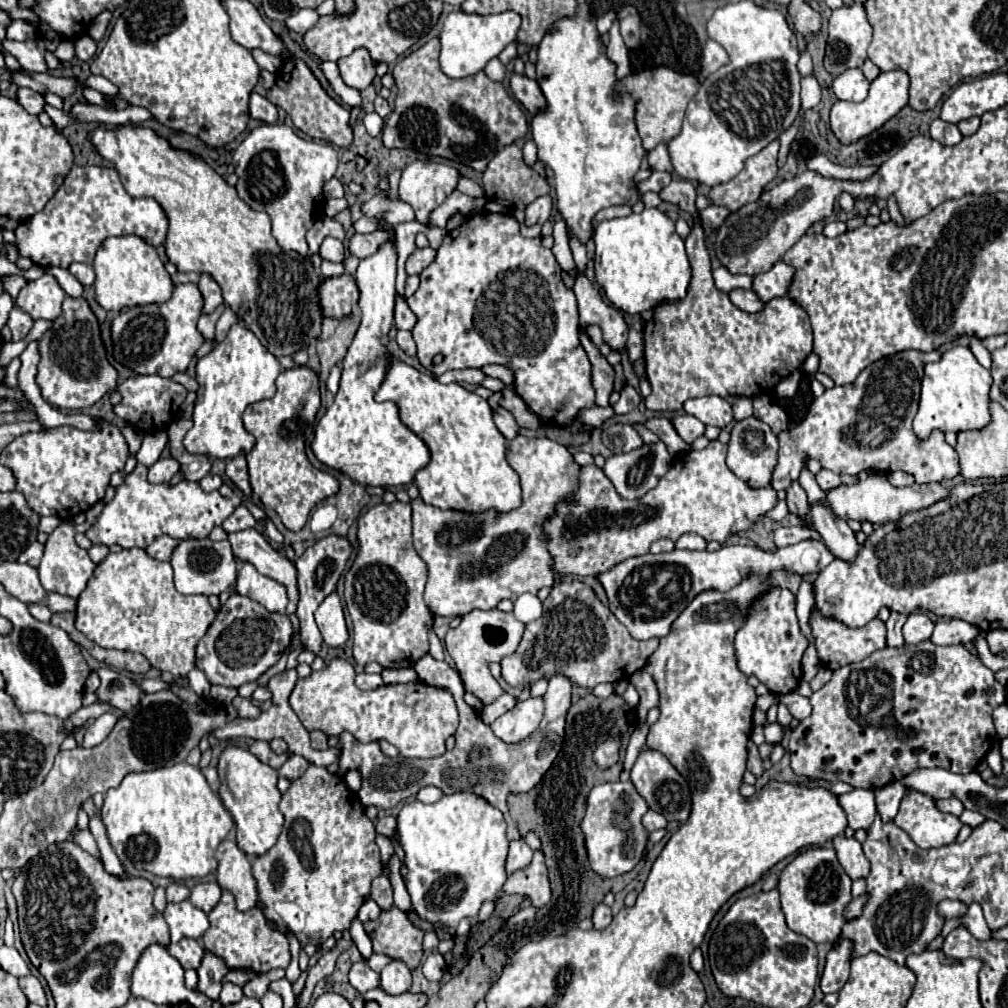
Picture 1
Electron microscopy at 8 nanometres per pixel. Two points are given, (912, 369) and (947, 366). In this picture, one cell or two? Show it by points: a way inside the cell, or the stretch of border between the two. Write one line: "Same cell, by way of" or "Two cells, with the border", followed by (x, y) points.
Two cells, with the border (941, 352), (941, 357), (939, 361), (927, 362), (927, 364), (925, 364), (923, 379), (921, 382), (919, 409), (918, 414), (914, 417), (913, 424)

